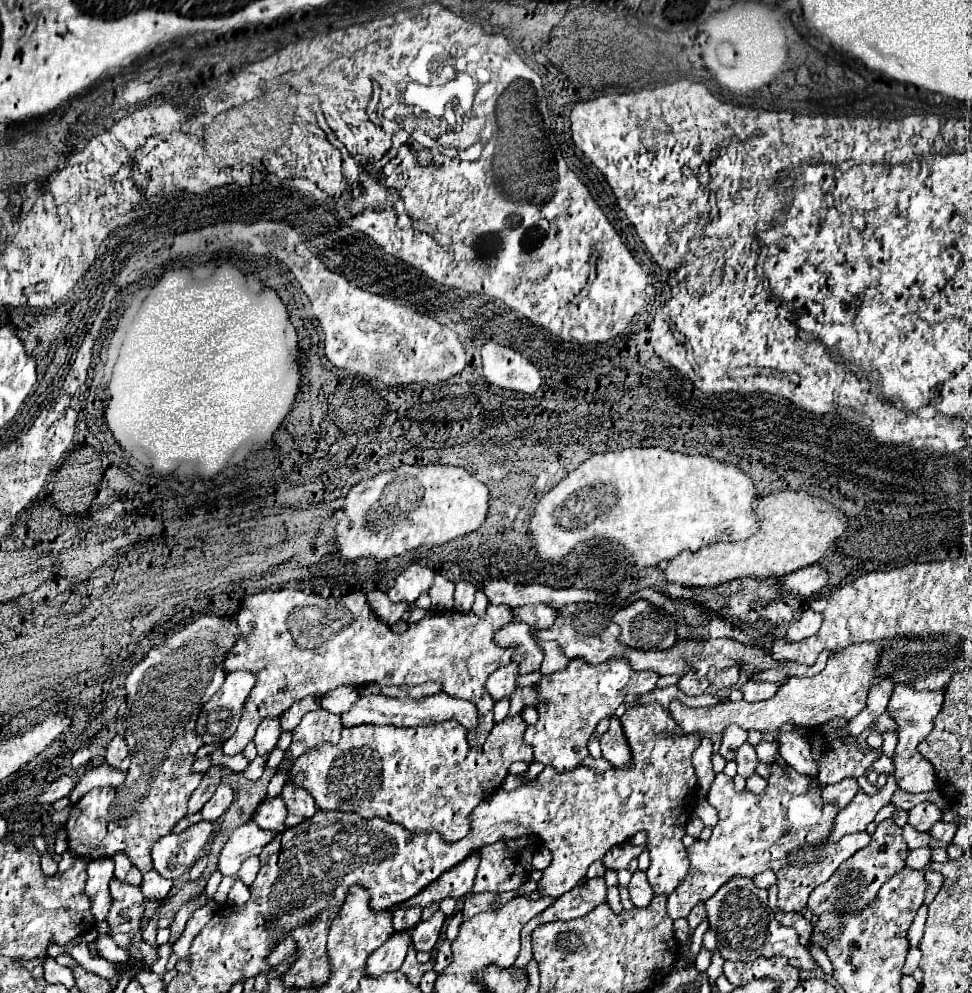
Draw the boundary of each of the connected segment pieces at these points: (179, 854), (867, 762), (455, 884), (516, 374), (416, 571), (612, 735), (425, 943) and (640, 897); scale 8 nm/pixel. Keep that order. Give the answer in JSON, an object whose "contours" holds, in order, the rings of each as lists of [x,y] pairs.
{"contours":[[[[197,822],[179,834],[167,834],[151,848],[153,868],[165,876],[177,880],[199,858],[201,850],[209,846],[213,838],[213,826],[209,822]]],[[[831,720],[809,732],[811,752],[819,764],[817,780],[821,784],[837,784],[843,778],[859,778],[879,758],[875,750],[869,750],[867,754],[861,752],[855,740],[843,744],[837,738],[833,738],[833,730],[837,726],[843,726],[845,722],[847,720]]],[[[473,852],[473,856],[465,858],[465,864],[457,864],[457,868],[451,868],[445,872],[445,876],[439,876],[429,888],[423,888],[413,900],[407,900],[405,906],[427,906],[429,902],[441,902],[443,898],[463,898],[471,892],[473,880],[477,874],[479,864],[479,852]]],[[[489,342],[481,348],[483,376],[489,384],[513,394],[535,394],[541,386],[539,370],[513,348]]],[[[411,564],[395,578],[395,584],[389,588],[387,594],[391,602],[401,602],[401,600],[413,602],[423,592],[427,592],[431,584],[433,584],[433,570],[421,564]]],[[[611,720],[609,730],[601,736],[603,758],[609,760],[615,768],[627,768],[631,764],[631,748],[623,736],[623,728],[619,720]]],[[[437,910],[429,920],[421,920],[413,928],[413,946],[417,950],[431,952],[439,940],[443,924],[445,924],[445,914],[441,910]]],[[[635,870],[635,872],[633,872],[627,890],[629,890],[631,902],[633,902],[637,908],[647,906],[647,904],[651,902],[651,898],[653,898],[653,890],[651,890],[651,886],[649,886],[647,876],[645,876],[643,870]]]]}

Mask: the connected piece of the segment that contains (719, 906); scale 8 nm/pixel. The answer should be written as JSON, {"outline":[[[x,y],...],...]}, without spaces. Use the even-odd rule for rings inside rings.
{"outline":[[[733,876],[733,880],[723,884],[709,900],[705,900],[705,910],[709,928],[717,936],[717,950],[725,960],[749,962],[759,956],[763,958],[785,956],[789,958],[789,964],[795,968],[805,968],[805,970],[815,968],[809,950],[799,944],[797,932],[793,928],[781,926],[775,920],[775,912],[769,908],[767,902],[767,890],[757,888],[753,878]]]}

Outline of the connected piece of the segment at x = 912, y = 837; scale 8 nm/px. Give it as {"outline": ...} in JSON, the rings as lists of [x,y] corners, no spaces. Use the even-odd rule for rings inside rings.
{"outline":[[[905,824],[905,826],[903,826],[903,840],[907,842],[907,848],[913,850],[913,848],[929,846],[931,836],[929,836],[927,832],[917,832],[911,824]]]}

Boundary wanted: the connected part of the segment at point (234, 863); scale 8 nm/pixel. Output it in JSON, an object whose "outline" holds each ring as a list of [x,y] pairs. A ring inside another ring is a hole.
{"outline":[[[253,819],[245,822],[243,826],[239,826],[231,838],[227,840],[227,844],[223,846],[221,854],[219,854],[219,866],[223,876],[235,876],[239,866],[251,858],[251,856],[259,856],[263,846],[273,840],[273,836],[277,833],[270,832],[258,828]]]}

